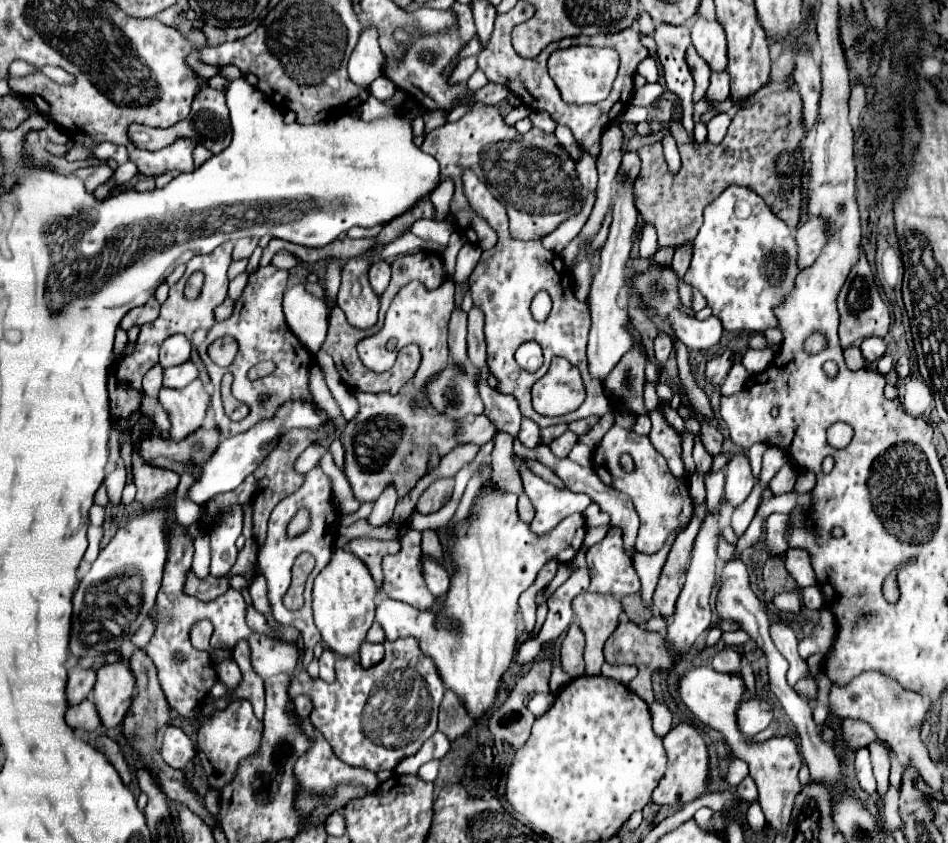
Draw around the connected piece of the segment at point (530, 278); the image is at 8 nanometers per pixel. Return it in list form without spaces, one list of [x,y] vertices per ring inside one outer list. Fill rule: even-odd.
[[[463,169],[463,191],[467,195],[471,209],[481,219],[485,219],[489,223],[489,227],[493,227],[499,235],[499,243],[493,249],[483,251],[477,267],[473,269],[473,273],[469,277],[469,289],[473,295],[473,303],[477,307],[481,307],[485,313],[487,367],[489,367],[491,375],[497,379],[495,389],[501,391],[503,395],[513,395],[519,403],[521,415],[533,419],[541,429],[549,427],[549,425],[557,425],[557,423],[571,423],[577,419],[585,419],[589,415],[603,417],[613,407],[611,407],[609,399],[605,399],[601,381],[589,375],[589,365],[587,365],[587,335],[589,335],[589,327],[591,327],[589,307],[575,299],[573,287],[571,287],[571,277],[569,277],[569,271],[567,271],[563,259],[559,255],[555,255],[553,251],[545,249],[539,241],[519,241],[519,239],[509,237],[507,209],[503,207],[503,203],[499,203],[493,197],[489,187],[485,183],[481,183],[471,169]],[[539,291],[547,291],[553,301],[551,315],[545,321],[535,321],[529,311],[531,299]],[[523,341],[537,341],[543,347],[545,363],[537,373],[529,373],[529,371],[521,369],[517,365],[517,361],[513,359],[515,349]],[[555,355],[565,357],[571,365],[579,367],[583,381],[585,381],[587,399],[583,401],[583,405],[577,411],[573,411],[569,415],[545,417],[545,415],[539,415],[531,407],[531,387],[537,379],[541,379],[545,375],[545,371],[549,369],[551,357],[555,357]]]

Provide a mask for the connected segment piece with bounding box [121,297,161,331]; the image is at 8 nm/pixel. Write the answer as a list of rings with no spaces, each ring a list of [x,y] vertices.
[[[153,297],[153,299],[149,299],[145,305],[131,309],[131,311],[123,317],[123,321],[121,321],[121,329],[123,329],[123,331],[129,331],[129,329],[135,327],[135,325],[141,327],[141,325],[153,321],[153,319],[159,315],[159,307],[161,307],[161,305],[159,305],[157,299]]]

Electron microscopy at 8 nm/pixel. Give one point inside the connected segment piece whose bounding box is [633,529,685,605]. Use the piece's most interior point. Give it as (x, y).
(648, 567)

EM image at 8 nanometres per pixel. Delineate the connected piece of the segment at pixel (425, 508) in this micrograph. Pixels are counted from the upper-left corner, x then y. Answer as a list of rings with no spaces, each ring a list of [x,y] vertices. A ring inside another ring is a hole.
[[[449,477],[449,479],[435,479],[419,497],[415,509],[423,515],[427,513],[435,513],[437,509],[441,509],[449,499],[451,499],[451,493],[453,493],[453,485],[455,485],[455,479]]]

